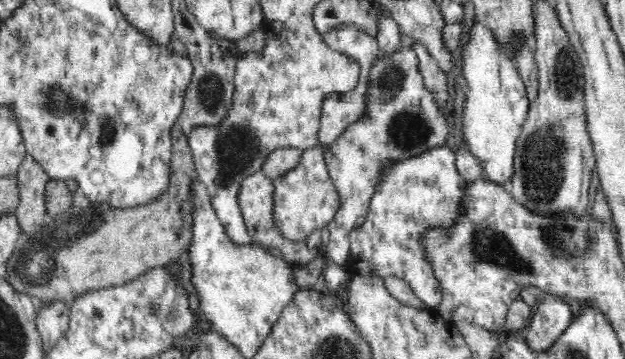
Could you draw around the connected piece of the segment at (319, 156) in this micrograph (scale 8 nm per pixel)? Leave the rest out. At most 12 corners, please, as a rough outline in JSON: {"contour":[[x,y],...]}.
{"contour":[[324,150],[275,180],[275,222],[294,242],[335,220]]}

